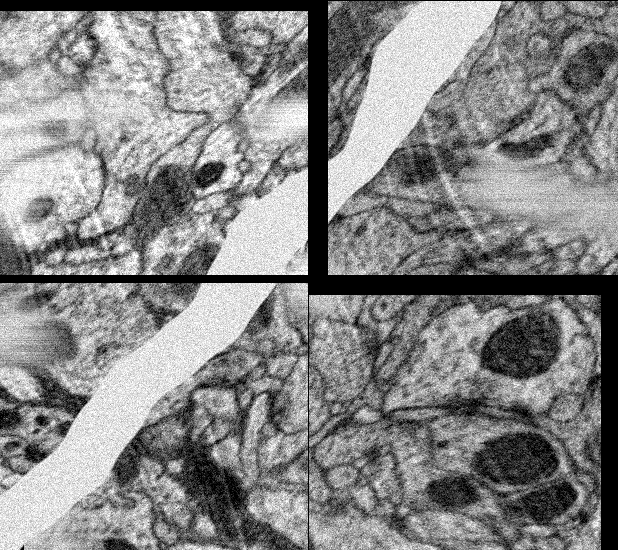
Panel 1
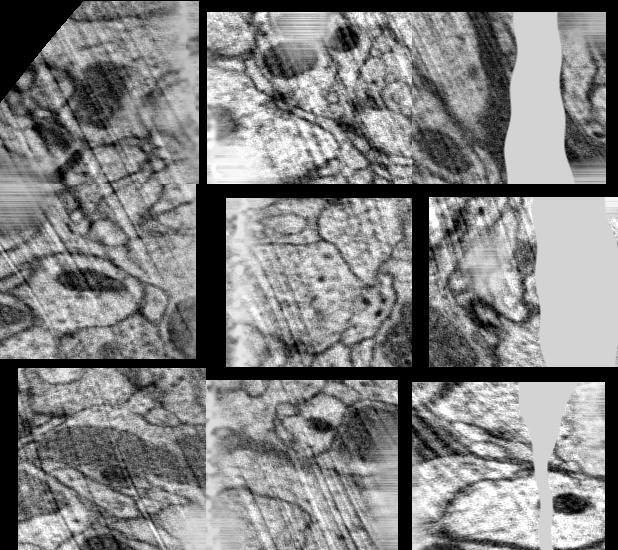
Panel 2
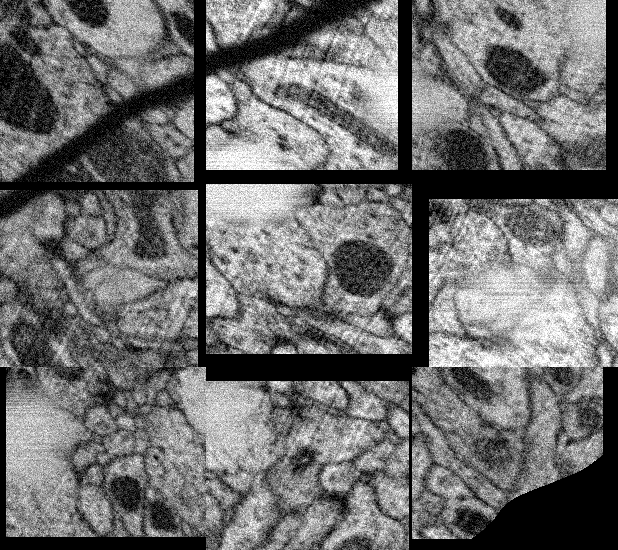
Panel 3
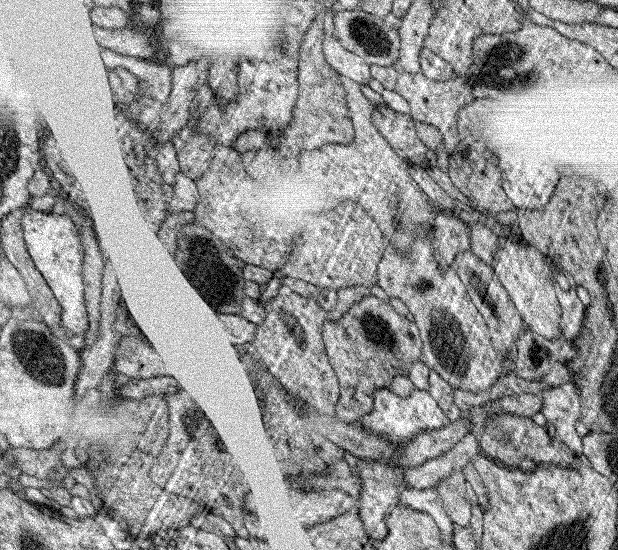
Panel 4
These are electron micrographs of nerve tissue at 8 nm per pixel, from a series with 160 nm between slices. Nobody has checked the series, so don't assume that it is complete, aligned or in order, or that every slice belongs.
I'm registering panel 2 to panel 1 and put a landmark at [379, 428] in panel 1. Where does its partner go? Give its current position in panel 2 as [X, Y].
[342, 129]

